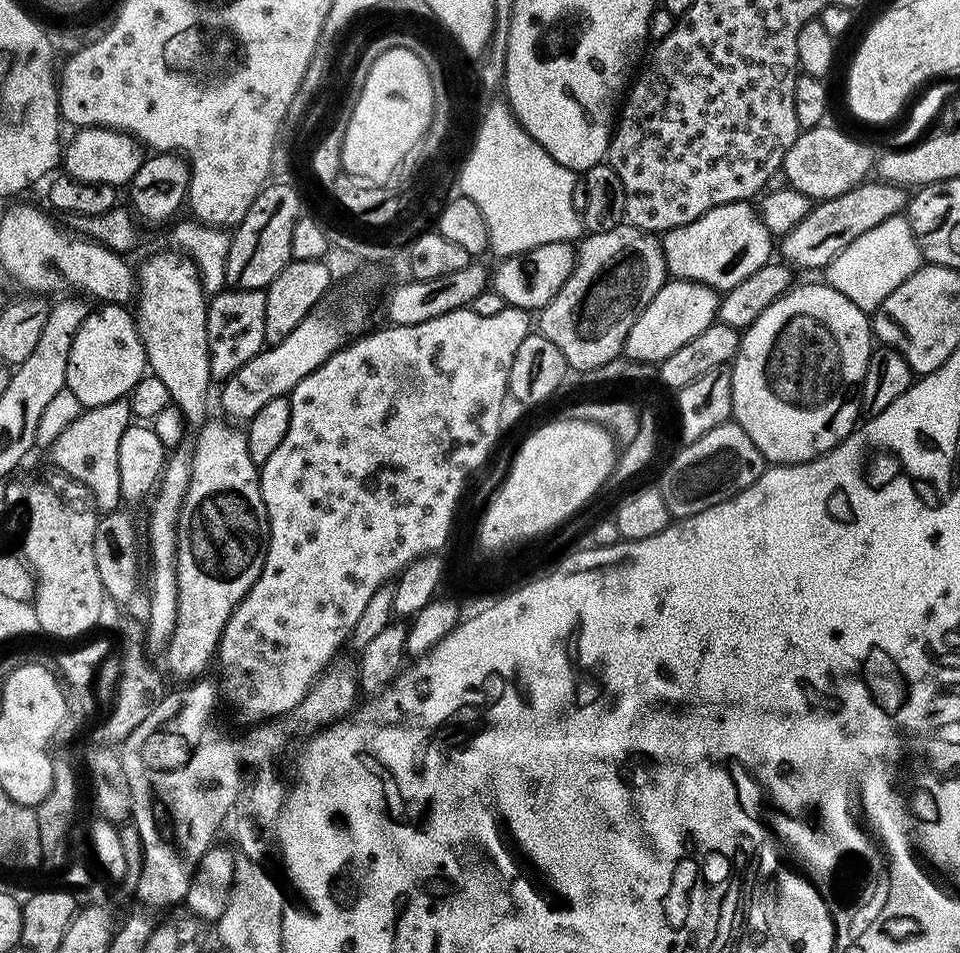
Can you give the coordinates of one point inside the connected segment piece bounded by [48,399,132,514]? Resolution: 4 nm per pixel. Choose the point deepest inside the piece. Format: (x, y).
(87, 450)

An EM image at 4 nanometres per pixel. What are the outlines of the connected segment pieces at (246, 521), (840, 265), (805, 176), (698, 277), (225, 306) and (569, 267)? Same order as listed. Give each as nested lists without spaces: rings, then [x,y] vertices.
[[[223,419],[211,420],[199,429],[201,432],[196,438],[196,448],[191,449],[192,473],[180,511],[176,551],[178,618],[172,643],[166,649],[166,657],[168,656],[168,664],[172,667],[173,674],[181,676],[188,680],[187,682],[203,677],[200,675],[211,664],[213,667],[226,622],[238,602],[248,593],[250,586],[258,582],[258,574],[262,574],[268,549],[268,515],[262,502],[260,470],[250,458],[247,435],[241,429],[239,432],[235,423],[225,422]]]
[[[903,215],[891,216],[886,222],[874,226],[874,230],[866,230],[862,238],[854,238],[854,242],[846,246],[846,250],[842,250],[828,263],[826,282],[831,288],[838,290],[838,294],[846,294],[846,298],[850,298],[854,306],[871,314],[921,264],[920,248],[912,237],[907,219]]]
[[[817,126],[801,131],[800,136],[790,146],[784,156],[782,176],[785,176],[787,187],[806,194],[813,202],[838,198],[846,190],[857,188],[873,175],[878,159],[860,140],[839,132],[829,126]]]
[[[748,202],[718,206],[686,226],[663,233],[662,243],[666,266],[675,279],[705,284],[721,293],[738,286],[742,278],[750,278],[754,270],[774,256],[772,232],[762,222],[759,211]]]
[[[223,289],[208,303],[207,338],[213,381],[223,382],[233,376],[250,358],[265,347],[266,296],[263,289]]]
[[[567,240],[550,242],[546,246],[538,246],[532,252],[503,257],[499,263],[490,272],[491,291],[502,294],[509,308],[539,310],[548,305],[554,294],[562,290],[562,286],[566,286],[566,278],[570,278],[576,269],[576,248]]]

